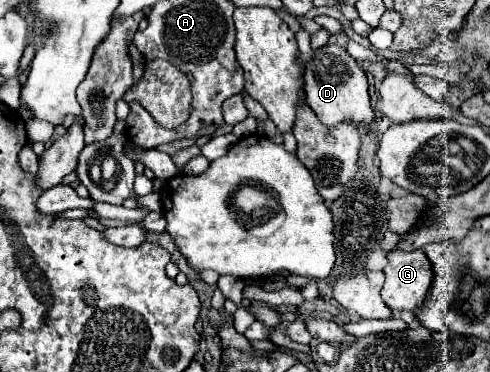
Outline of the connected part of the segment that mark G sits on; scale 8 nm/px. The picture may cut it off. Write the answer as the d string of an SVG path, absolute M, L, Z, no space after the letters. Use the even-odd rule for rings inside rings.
M395 249L387 255L387 259L387 279L381 289L385 305L391 307L393 315L401 311L417 313L427 301L429 287L433 285L433 271L427 255L423 251L403 253Z

